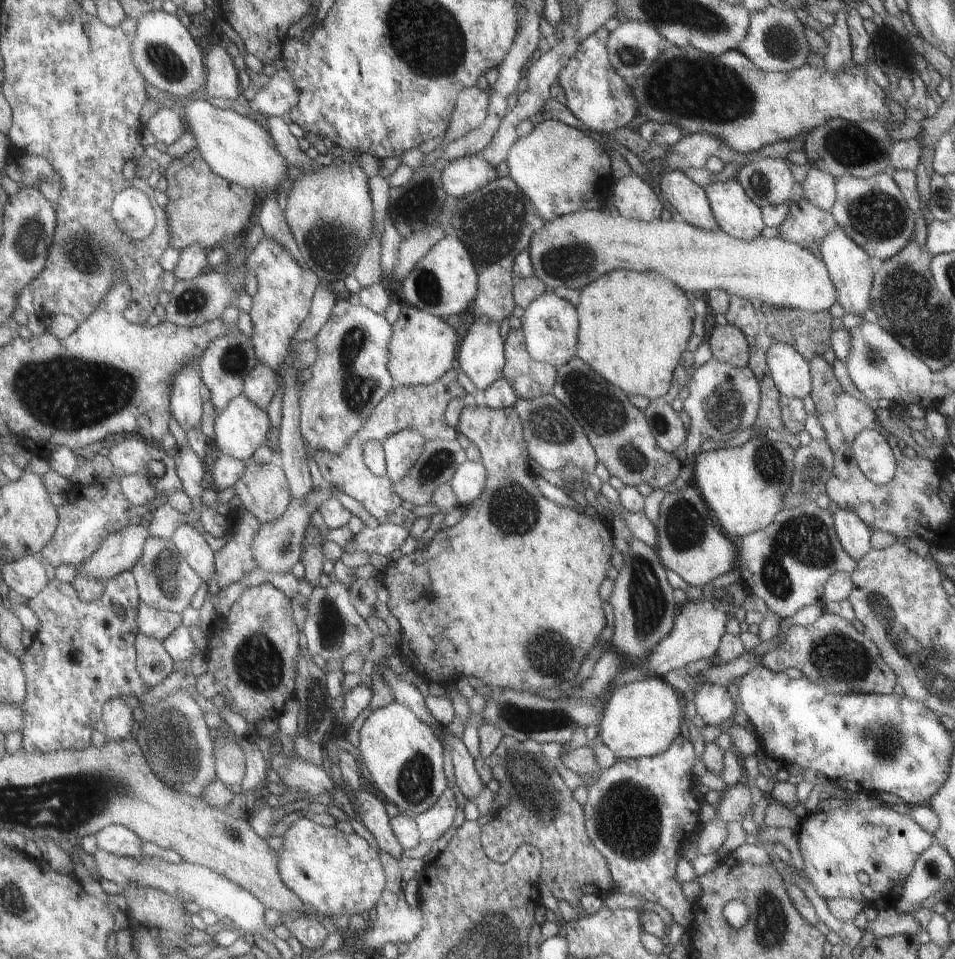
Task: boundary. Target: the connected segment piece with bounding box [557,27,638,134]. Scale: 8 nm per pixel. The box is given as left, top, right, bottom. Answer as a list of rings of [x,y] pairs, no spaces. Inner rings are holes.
[[[603,27],[579,42],[578,49],[558,74],[558,84],[566,93],[565,106],[588,129],[610,134],[625,128],[638,115],[636,102],[628,85],[609,64],[605,46],[609,32]]]

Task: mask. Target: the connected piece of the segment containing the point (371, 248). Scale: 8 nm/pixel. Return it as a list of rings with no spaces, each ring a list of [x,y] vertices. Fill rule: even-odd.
[[[373,232],[369,246],[366,248],[355,273],[363,288],[373,286],[383,280],[382,256],[383,238],[380,238],[376,232]]]

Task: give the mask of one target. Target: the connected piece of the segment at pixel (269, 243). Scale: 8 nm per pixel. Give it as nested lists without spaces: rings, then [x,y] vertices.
[[[266,234],[247,261],[247,268],[254,271],[259,288],[254,294],[250,316],[257,356],[261,362],[279,369],[290,353],[294,338],[310,317],[313,301],[322,283],[312,268],[302,265],[288,247]]]

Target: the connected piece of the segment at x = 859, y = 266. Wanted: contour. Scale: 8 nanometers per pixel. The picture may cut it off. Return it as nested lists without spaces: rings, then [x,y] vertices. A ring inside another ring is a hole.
[[[841,227],[831,229],[820,244],[820,256],[825,263],[830,279],[838,292],[838,303],[846,313],[864,315],[871,309],[871,289],[873,288],[873,272],[871,270],[869,255],[856,242],[853,242]]]

